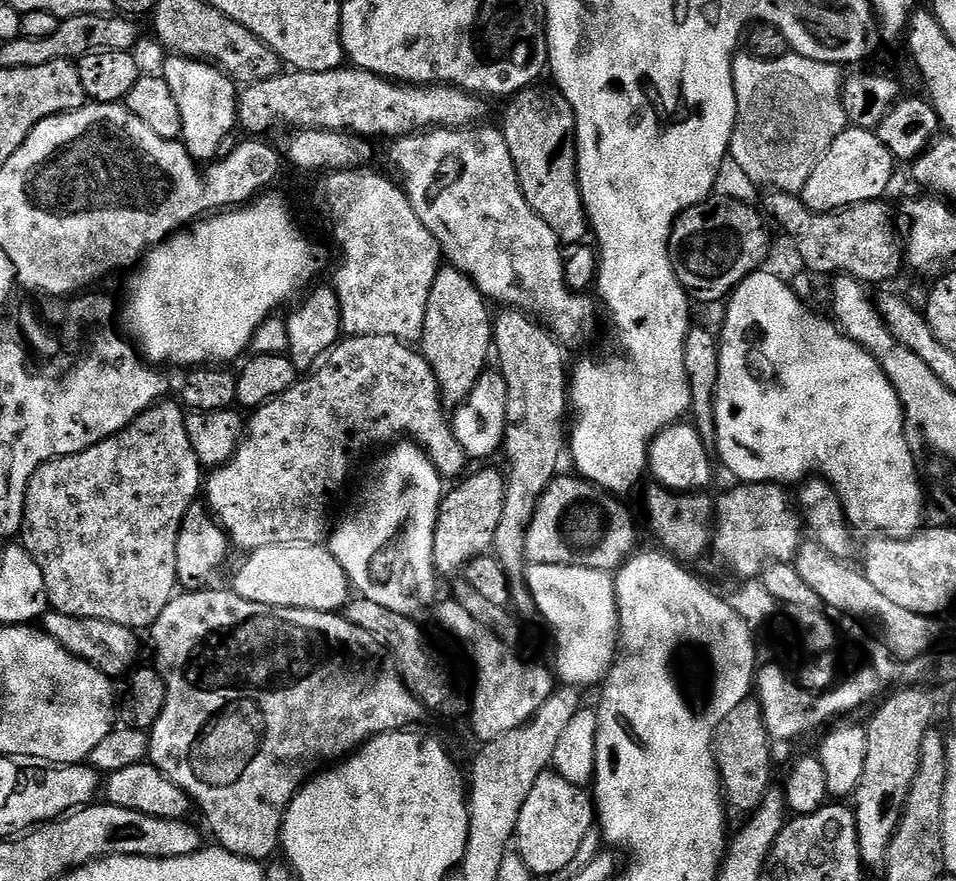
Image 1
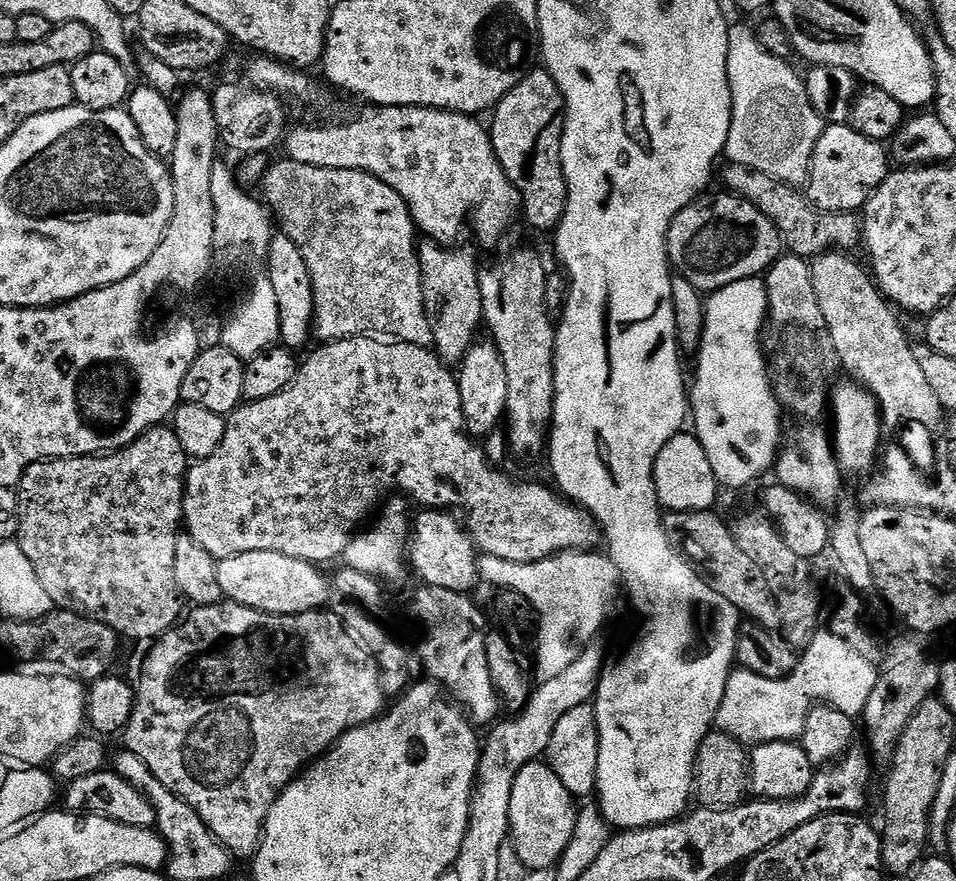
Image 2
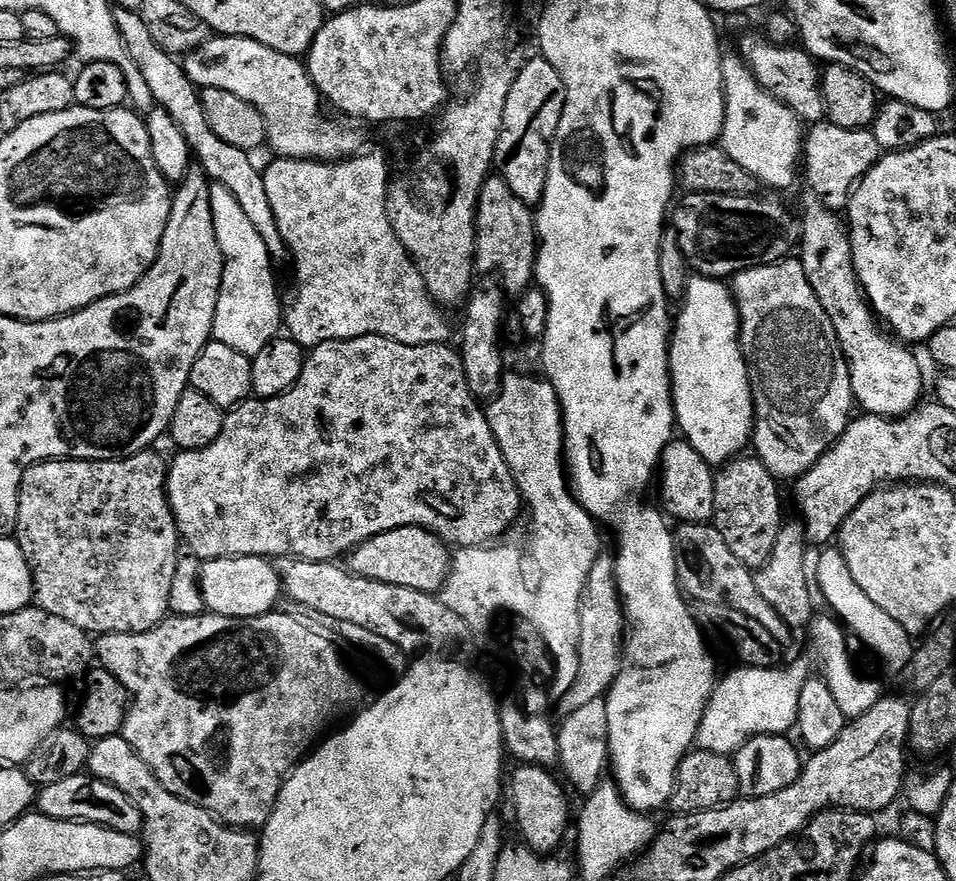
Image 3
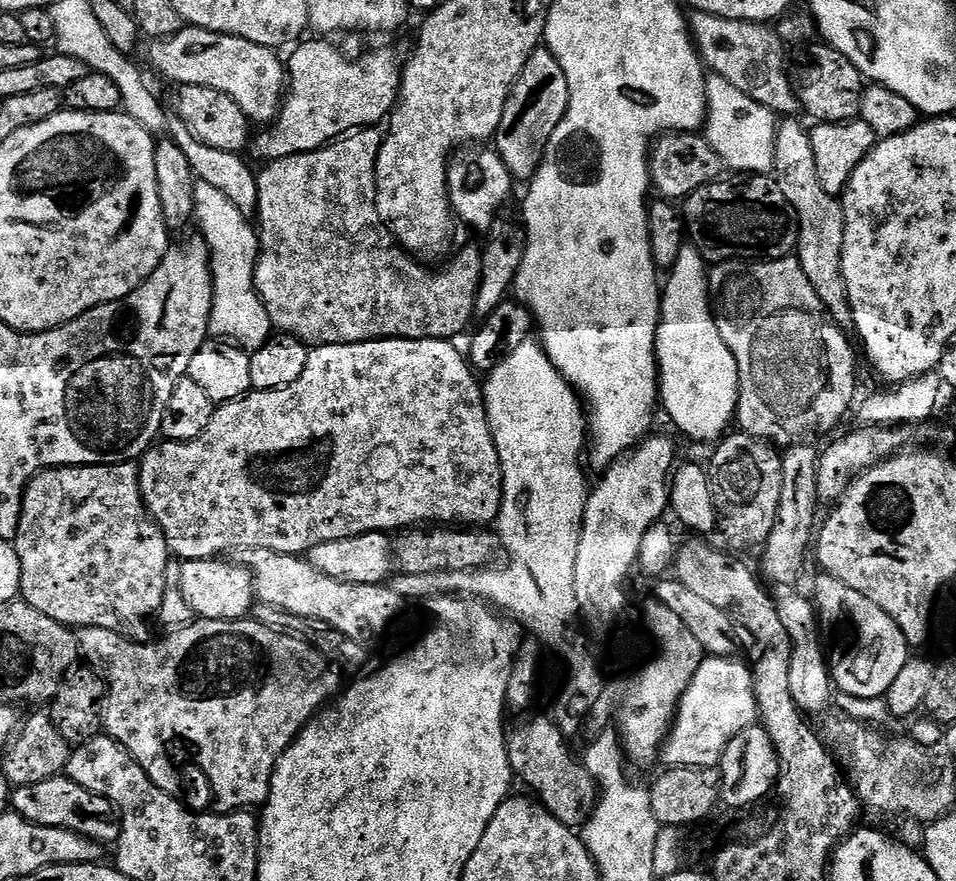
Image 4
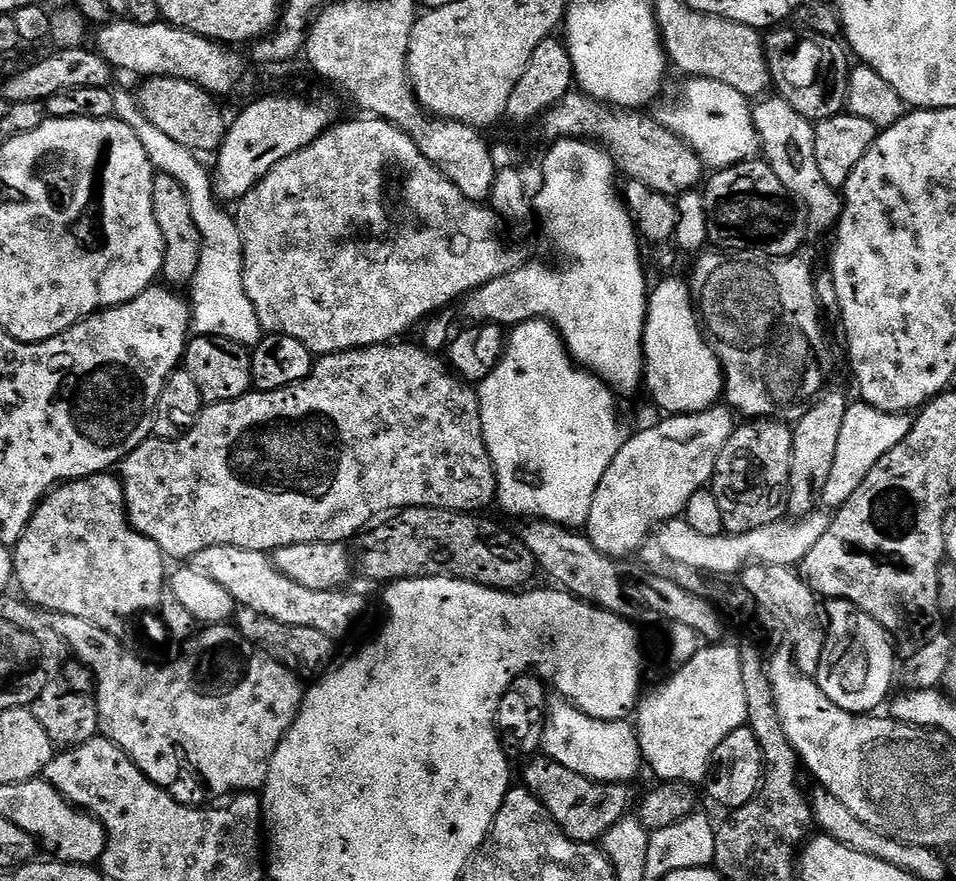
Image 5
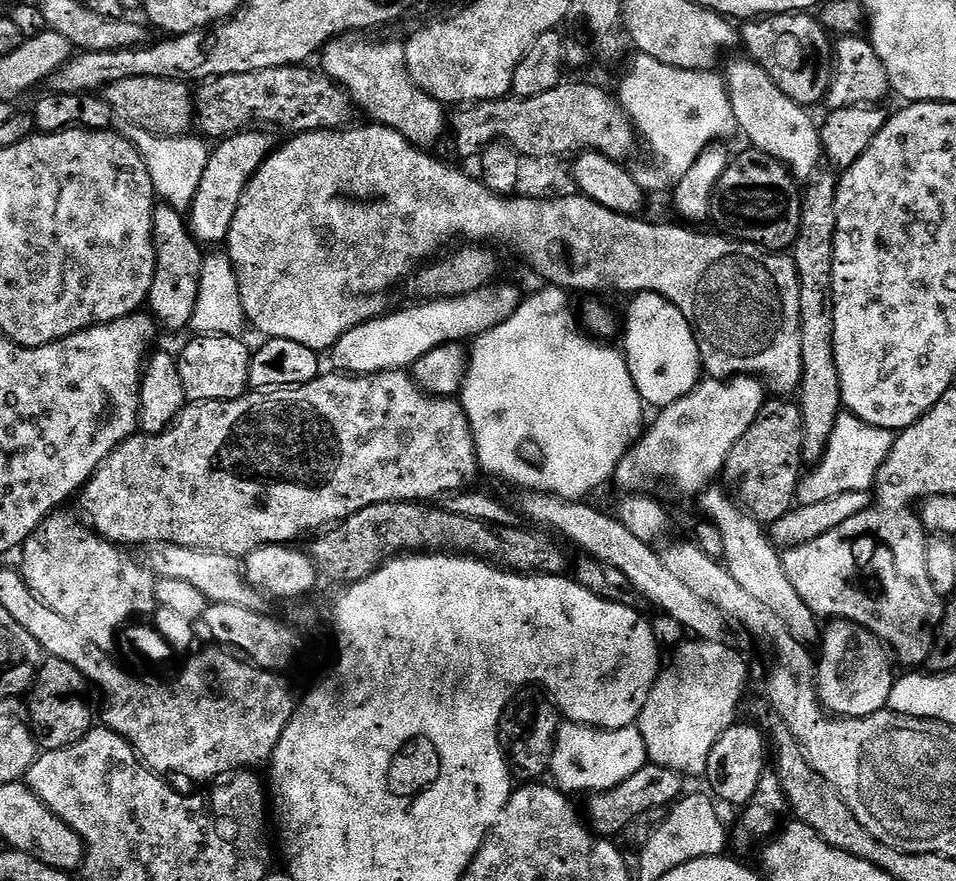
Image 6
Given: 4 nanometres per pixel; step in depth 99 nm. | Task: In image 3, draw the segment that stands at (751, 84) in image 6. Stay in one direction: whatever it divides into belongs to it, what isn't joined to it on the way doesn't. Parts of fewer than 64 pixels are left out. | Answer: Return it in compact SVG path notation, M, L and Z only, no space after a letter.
M805 196L798 259L806 270L810 286L814 286L814 294L818 294L818 302L822 302L822 310L826 310L830 322L834 322L834 334L838 334L850 370L855 403L859 407L861 404L869 416L906 416L921 403L920 395L926 392L912 349L889 335L872 311L854 270L847 223L841 217L839 220L836 217L839 215L816 196Z

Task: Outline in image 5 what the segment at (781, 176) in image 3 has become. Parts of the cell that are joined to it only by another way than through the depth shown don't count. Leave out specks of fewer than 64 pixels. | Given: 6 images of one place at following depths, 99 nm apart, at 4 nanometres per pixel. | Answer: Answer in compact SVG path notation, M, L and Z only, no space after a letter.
M692 78L687 83L680 104L658 112L660 123L681 136L709 169L729 168L731 164L753 159L760 152L760 139L749 97L738 94L738 90L734 90L734 86L726 86L726 82Z

